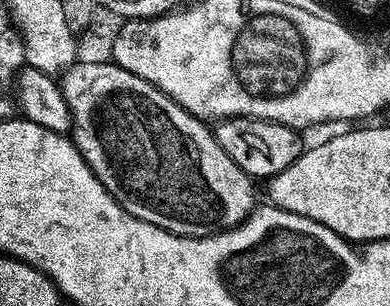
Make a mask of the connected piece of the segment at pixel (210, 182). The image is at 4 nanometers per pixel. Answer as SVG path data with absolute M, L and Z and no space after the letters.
M75 62L65 68L62 79L58 85L71 116L70 139L72 143L76 145L76 149L80 151L82 158L98 178L98 182L102 182L102 186L107 192L134 218L142 218L142 222L150 222L162 230L173 232L175 236L207 236L225 228L233 228L235 224L241 224L248 217L248 213L254 207L254 201L252 201L253 177L245 174L236 165L234 158L230 158L230 154L226 154L226 150L222 150L222 146L216 141L213 129L200 117L191 116L186 109L179 108L172 99L159 92L150 82L130 74L130 70L122 70L115 62L105 62L103 64L98 62Z

